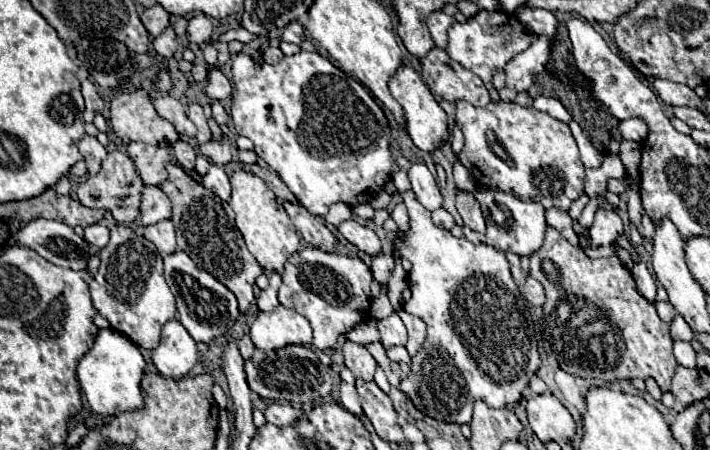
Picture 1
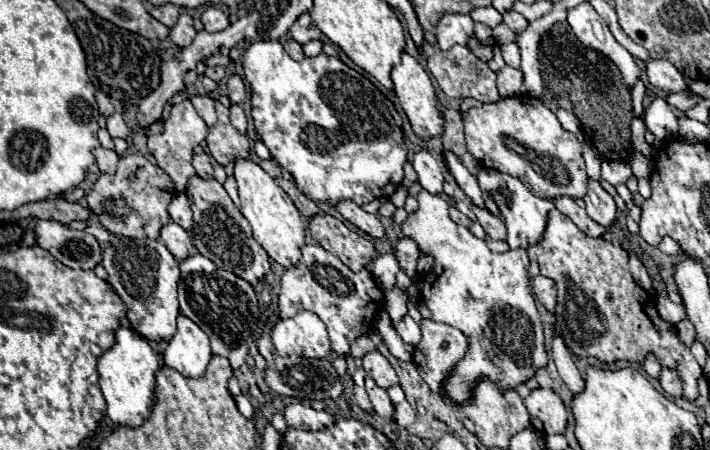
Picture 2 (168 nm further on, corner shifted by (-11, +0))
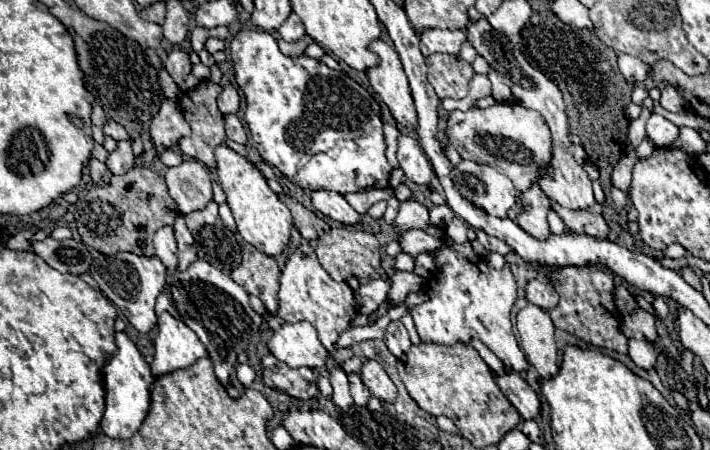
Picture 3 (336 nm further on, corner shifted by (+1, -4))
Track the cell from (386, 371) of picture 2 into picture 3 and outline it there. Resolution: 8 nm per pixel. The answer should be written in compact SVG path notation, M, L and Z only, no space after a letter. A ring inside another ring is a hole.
M366 360L362 364L360 378L376 398L380 398L382 402L394 402L396 386L394 386L394 382L388 378L388 374L384 372L384 368L378 362Z

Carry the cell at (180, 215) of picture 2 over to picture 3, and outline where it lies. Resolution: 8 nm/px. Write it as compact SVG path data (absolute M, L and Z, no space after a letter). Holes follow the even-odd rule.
M176 216L174 222L174 232L176 232L176 242L178 242L178 268L188 268L196 260L196 248L194 248L194 238L184 222L184 216Z

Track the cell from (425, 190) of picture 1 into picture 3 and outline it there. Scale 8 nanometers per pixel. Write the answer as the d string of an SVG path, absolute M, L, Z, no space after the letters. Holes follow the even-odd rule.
M410 136L398 138L398 162L404 170L404 176L418 184L418 186L430 186L430 180L434 176L430 160L424 156L424 150L420 144Z

